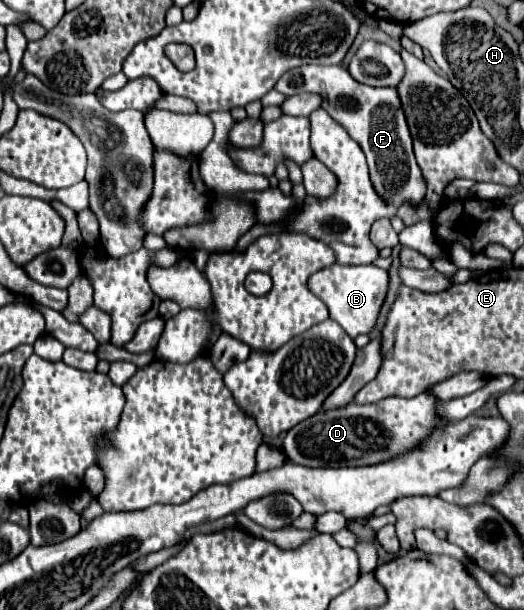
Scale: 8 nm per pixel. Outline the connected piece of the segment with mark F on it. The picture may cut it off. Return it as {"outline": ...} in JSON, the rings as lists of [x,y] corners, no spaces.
{"outline":[[[302,65],[282,75],[280,81],[276,83],[276,91],[284,95],[310,91],[310,93],[320,93],[324,97],[322,107],[348,131],[348,135],[354,141],[360,143],[368,159],[372,187],[386,205],[398,211],[406,203],[416,207],[424,199],[426,185],[414,157],[412,135],[396,87],[378,89],[378,87],[362,85],[354,81],[342,65],[330,65],[330,67]]]}

